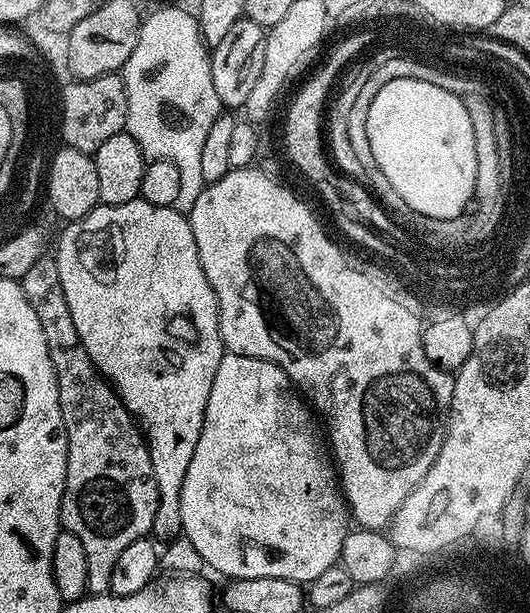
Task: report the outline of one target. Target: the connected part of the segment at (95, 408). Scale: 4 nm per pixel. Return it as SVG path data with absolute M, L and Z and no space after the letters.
M45 255L33 263L25 271L21 284L29 307L41 319L41 331L45 331L67 432L67 487L63 490L59 520L62 528L77 535L81 547L85 547L89 559L88 594L105 593L109 590L109 575L117 555L129 543L147 537L153 527L159 502L153 463L147 465L151 456L136 418L123 406L115 388L99 373L93 359L89 359L89 351L85 351L81 335L77 335L73 315L69 315L69 303L65 303L65 291L61 291L54 256Z

